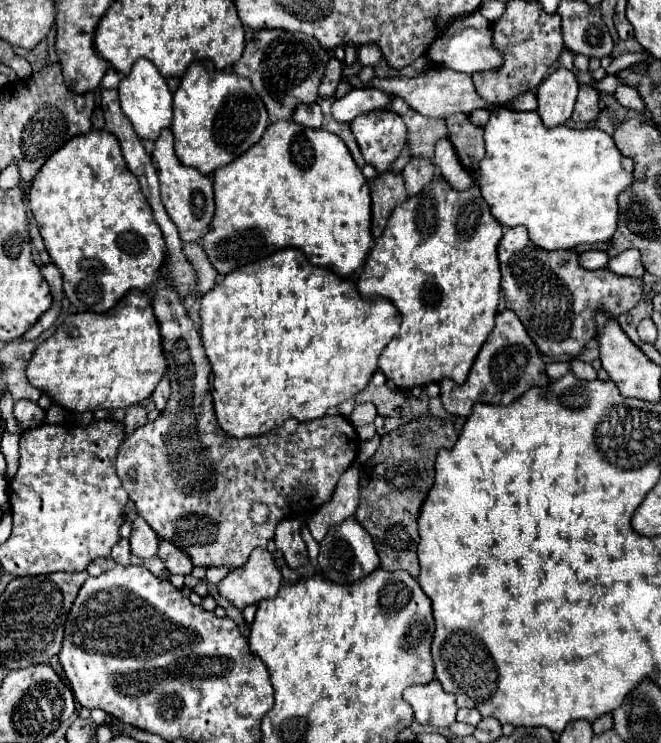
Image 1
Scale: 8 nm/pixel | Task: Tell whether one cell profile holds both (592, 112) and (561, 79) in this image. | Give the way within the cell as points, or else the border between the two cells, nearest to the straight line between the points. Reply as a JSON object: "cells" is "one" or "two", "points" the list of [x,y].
{"cells":"two","points":[[571,119],[577,101],[580,85]]}

